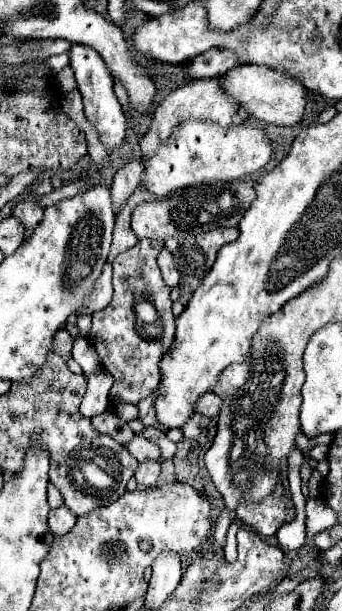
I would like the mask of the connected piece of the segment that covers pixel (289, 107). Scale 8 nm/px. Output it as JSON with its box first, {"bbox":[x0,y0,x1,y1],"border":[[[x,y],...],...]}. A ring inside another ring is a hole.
{"bbox":[219,64,307,126],"border":[[[239,64],[229,68],[225,74],[219,76],[221,88],[225,88],[225,94],[235,98],[239,106],[243,106],[251,116],[255,116],[261,122],[275,124],[275,126],[295,126],[301,122],[307,106],[307,90],[301,84],[301,80],[295,80],[293,76],[273,70],[269,66],[257,66],[257,64]]]}

